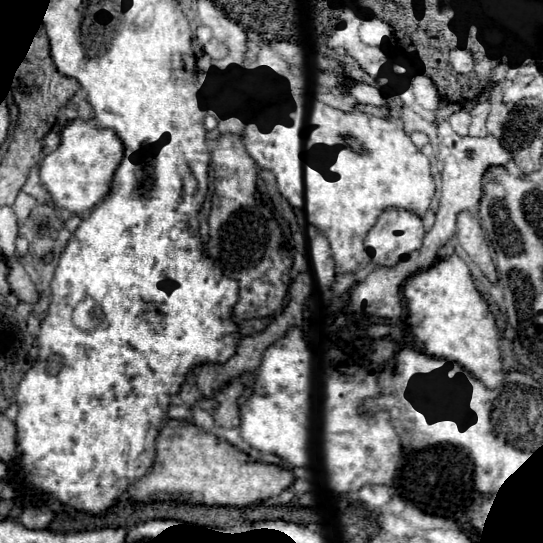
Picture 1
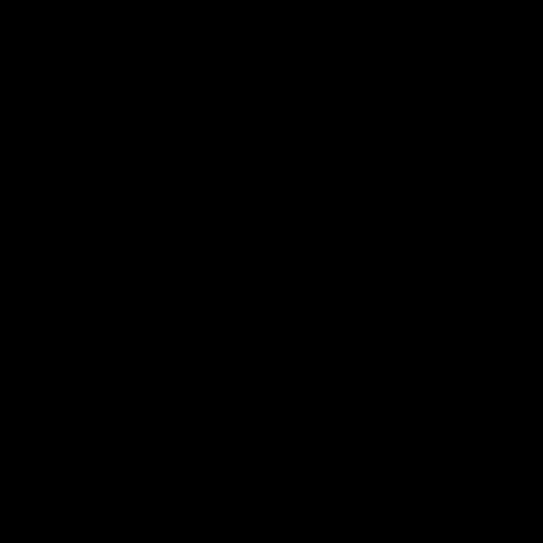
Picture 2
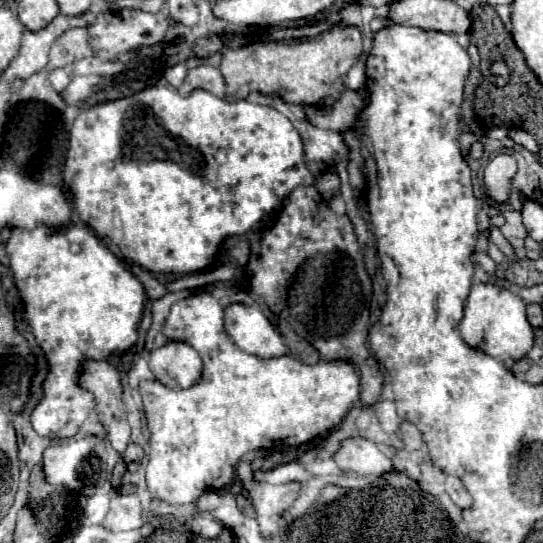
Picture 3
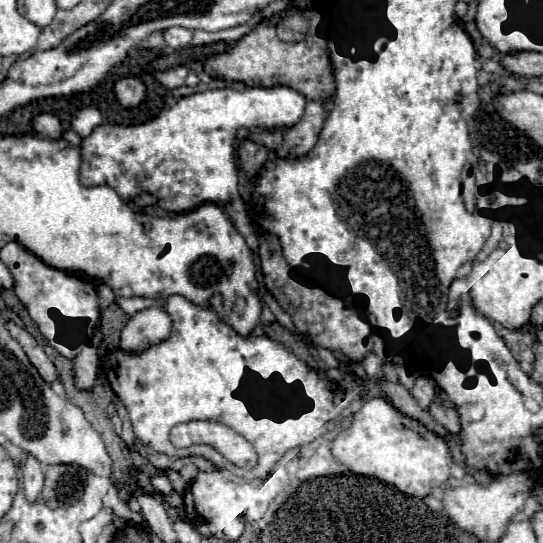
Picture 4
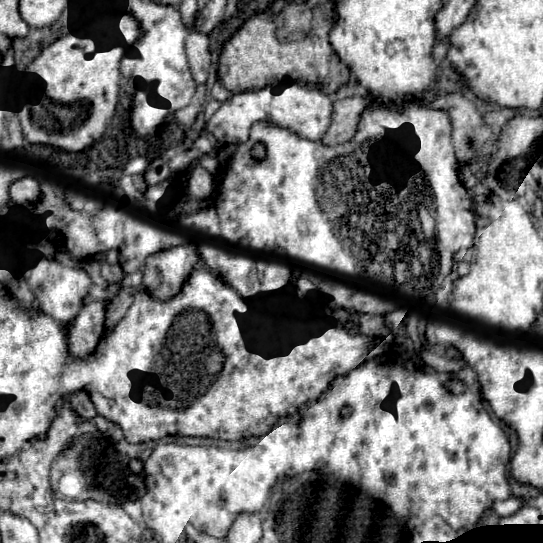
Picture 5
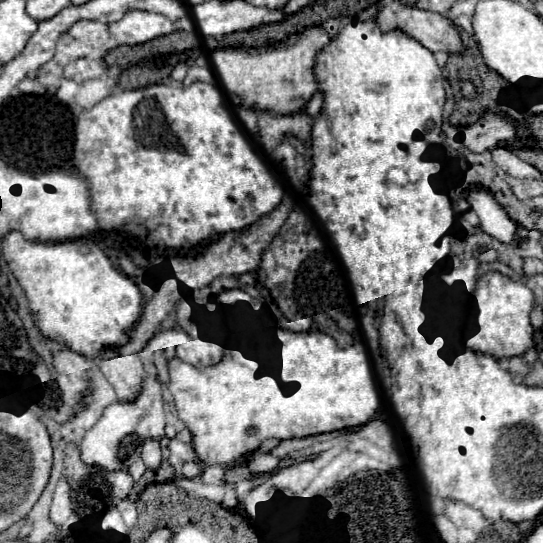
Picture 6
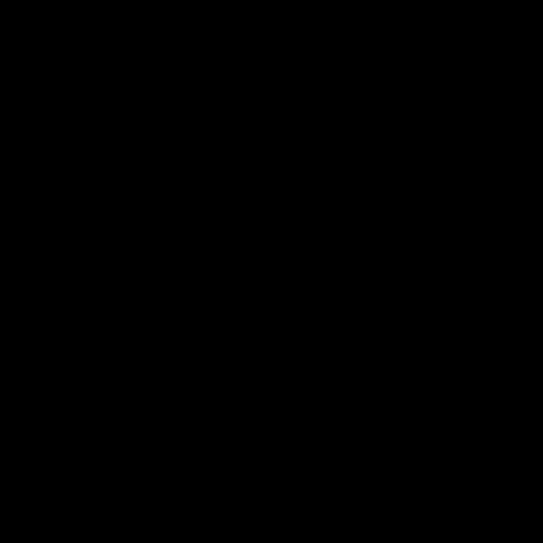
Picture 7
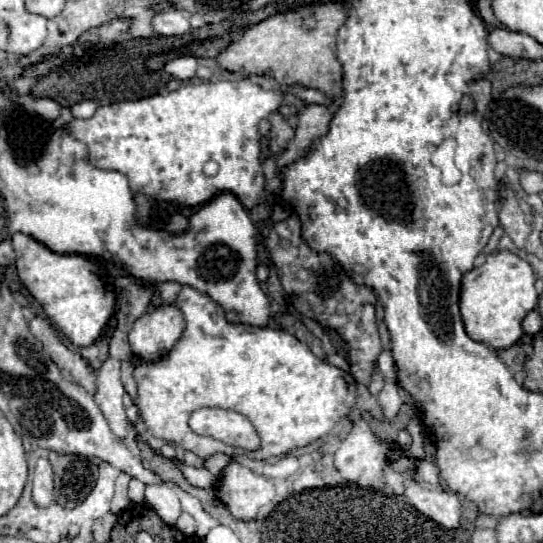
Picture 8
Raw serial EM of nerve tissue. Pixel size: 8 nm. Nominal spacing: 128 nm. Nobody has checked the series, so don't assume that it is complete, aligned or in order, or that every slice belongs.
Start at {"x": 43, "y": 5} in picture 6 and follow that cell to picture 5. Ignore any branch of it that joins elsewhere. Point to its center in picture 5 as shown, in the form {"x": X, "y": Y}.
{"x": 44, "y": 3}

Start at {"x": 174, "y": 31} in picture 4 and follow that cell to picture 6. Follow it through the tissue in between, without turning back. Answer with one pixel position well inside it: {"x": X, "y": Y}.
{"x": 140, "y": 26}

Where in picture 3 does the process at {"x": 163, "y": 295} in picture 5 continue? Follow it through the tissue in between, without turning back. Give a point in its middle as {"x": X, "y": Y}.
{"x": 177, "y": 365}

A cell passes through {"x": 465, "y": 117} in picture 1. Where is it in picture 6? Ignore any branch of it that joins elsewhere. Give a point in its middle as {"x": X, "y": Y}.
{"x": 152, "y": 452}

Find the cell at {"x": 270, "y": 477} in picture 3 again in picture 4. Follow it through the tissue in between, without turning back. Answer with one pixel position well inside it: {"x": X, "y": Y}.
{"x": 161, "y": 482}

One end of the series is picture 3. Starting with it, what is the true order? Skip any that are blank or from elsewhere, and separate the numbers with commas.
3, 6, 1, 8, 4, 5

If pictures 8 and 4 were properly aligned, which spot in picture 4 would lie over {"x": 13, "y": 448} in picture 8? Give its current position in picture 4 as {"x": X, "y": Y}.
{"x": 1, "y": 460}

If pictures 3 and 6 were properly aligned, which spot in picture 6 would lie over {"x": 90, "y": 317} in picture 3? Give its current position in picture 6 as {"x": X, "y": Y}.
{"x": 85, "y": 318}

